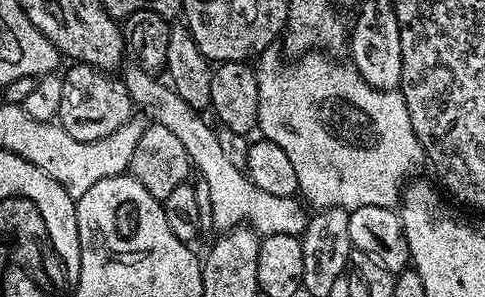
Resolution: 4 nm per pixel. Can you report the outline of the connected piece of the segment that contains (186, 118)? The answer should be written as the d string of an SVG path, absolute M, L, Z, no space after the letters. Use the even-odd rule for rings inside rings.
M134 64L128 65L122 71L121 81L125 84L132 103L138 109L140 106L144 110L142 113L154 125L169 128L169 132L173 132L173 136L177 136L177 140L181 140L185 152L191 157L192 167L197 171L202 182L209 187L210 207L213 214L212 224L216 231L233 230L240 224L250 224L256 231L262 232L264 235L298 235L304 229L304 207L301 205L300 199L298 197L269 196L269 192L261 192L261 188L257 188L257 184L250 182L242 169L234 167L232 161L228 161L220 149L220 142L215 134L216 127L210 121L207 123L203 119L206 117L200 111L189 108L189 104L185 104L185 100L181 100L181 96L177 96L177 92L171 89L166 81L145 73Z

